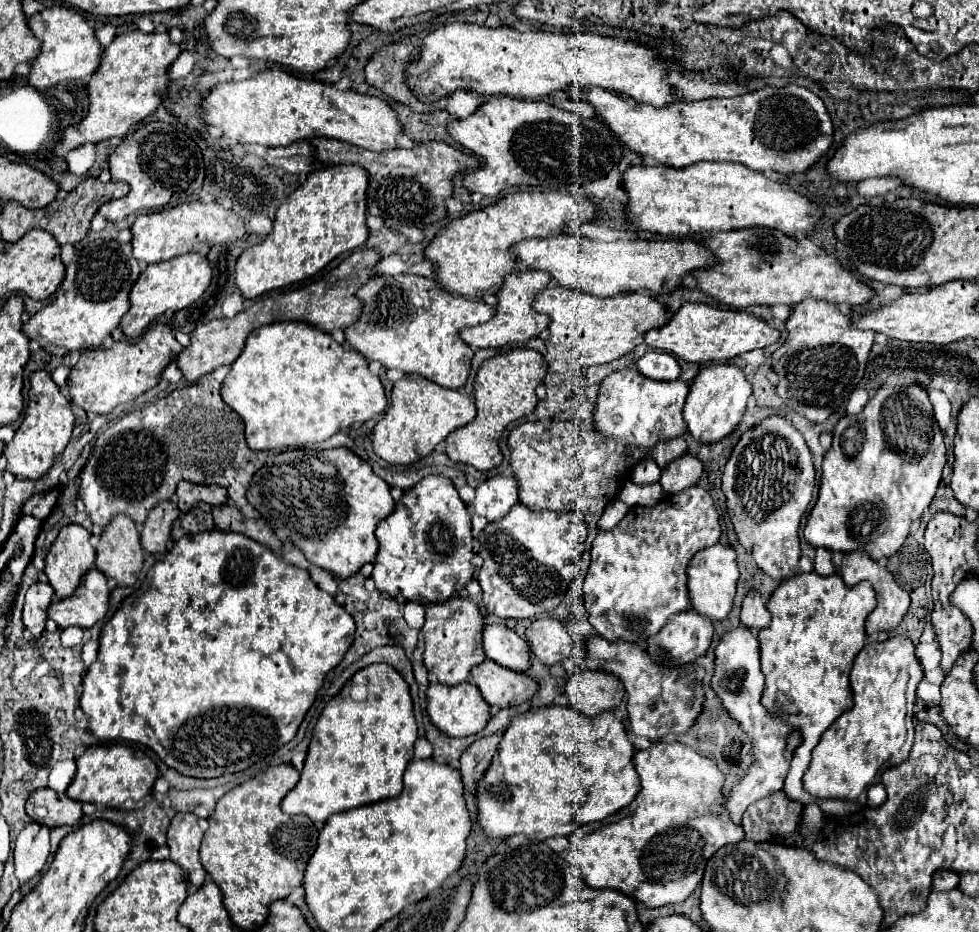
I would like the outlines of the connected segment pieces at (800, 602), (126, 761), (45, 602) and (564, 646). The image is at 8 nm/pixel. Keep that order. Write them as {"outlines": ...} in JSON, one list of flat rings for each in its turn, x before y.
{"outlines":[[[806,572,784,580,774,590,766,606,772,614,772,622,758,634,762,674,766,676,762,704,768,710,780,712,790,724,800,728,804,738,802,746,794,754,784,790,792,800,798,800,804,806,818,804,828,818,850,816,860,808,856,802,834,800,834,806,830,806,828,800,820,802,802,788,802,776,812,760,812,750,820,742,822,732,840,714,852,708,848,674,856,654,864,646,864,620,876,606,876,592,870,582,846,586,840,574,824,578,816,572]],[[124,744,114,746,90,746,76,760,78,770,68,786,68,796,78,802,100,802,108,808,120,806,124,800,142,800,154,786,158,776,156,764,138,748,130,748]],[[46,582,32,584,26,592,24,600,24,610,22,610,22,620,26,630,32,634,32,638,38,638,44,632,44,622,46,622,46,610,52,600,52,586]],[[538,618,526,628,532,654,546,666,570,658,574,642,568,630,554,618]]]}

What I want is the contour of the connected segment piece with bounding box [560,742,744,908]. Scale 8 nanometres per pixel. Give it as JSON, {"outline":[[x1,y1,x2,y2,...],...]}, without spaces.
{"outline":[[654,742,646,750,634,754,634,766,642,782,642,790,632,804,608,816,606,820,584,824,568,836,570,848,560,853,570,864,572,874,584,878,592,888,612,888,642,902,648,908,660,908,686,900,700,884,708,858,726,844,744,840,742,826,730,822,724,808,722,784,724,774,718,766,704,758,698,750,682,742]]}

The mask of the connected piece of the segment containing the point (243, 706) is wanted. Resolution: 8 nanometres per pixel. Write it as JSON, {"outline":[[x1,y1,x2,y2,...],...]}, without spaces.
{"outline":[[210,530,200,534,186,534,174,544,174,548,166,554,164,560,152,566,148,590,138,600,136,600,136,594,126,598,122,606,114,612,114,616,102,628,98,658,88,668,88,674,82,682,84,690,80,696,80,708,90,718,90,732,96,738,146,744,160,756,164,764,168,764,170,768,174,768,176,772,184,776,216,778,216,776,240,772,252,766,254,762,274,754,278,746,288,744,296,736,306,712,316,700,318,690,324,686,326,674,342,662,344,654,352,646,354,630,356,628,354,628,352,616,340,604,336,604,334,596,326,594,314,584,308,570,282,562,270,552,270,548,264,548,252,538,244,534,236,534,236,532]]}

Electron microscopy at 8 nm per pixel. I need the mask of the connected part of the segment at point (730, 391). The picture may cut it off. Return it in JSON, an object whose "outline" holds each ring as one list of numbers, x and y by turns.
{"outline":[[710,364,698,372,690,384,690,392,684,404,684,420,696,442,712,444,728,436,746,410,746,400,752,394,752,386,746,380,744,372,732,364]]}

